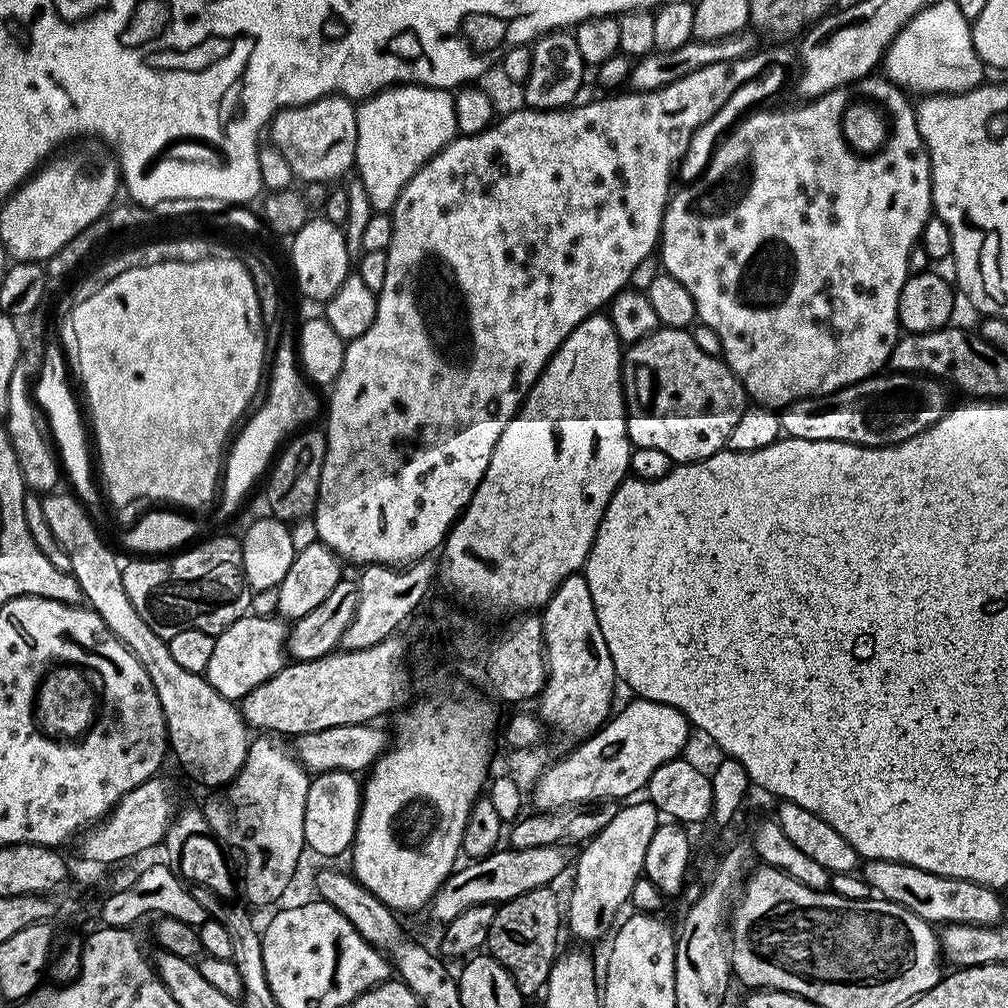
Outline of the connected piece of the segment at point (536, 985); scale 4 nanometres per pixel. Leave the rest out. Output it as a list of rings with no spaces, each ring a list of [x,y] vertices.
[[[551,887],[535,888],[518,898],[507,900],[505,904],[497,907],[494,923],[490,926],[487,951],[511,974],[521,996],[525,998],[539,997],[543,993],[558,955],[556,947],[560,944],[560,928],[562,932],[562,900],[559,900],[552,891]]]

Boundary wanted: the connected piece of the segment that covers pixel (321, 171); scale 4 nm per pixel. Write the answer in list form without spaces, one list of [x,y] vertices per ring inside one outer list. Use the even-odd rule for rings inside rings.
[[[324,96],[297,108],[284,108],[272,118],[271,147],[276,148],[290,162],[290,170],[297,181],[309,184],[336,182],[339,176],[353,171],[356,163],[357,105],[346,96]]]

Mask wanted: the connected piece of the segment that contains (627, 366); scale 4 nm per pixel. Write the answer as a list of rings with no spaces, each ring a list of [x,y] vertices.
[[[657,328],[654,334],[650,334],[646,338],[642,338],[637,344],[627,345],[626,351],[622,356],[622,379],[624,382],[624,394],[626,397],[626,415],[628,417],[628,438],[632,441],[636,448],[653,448],[654,450],[662,450],[662,454],[666,454],[676,464],[690,464],[694,460],[705,460],[721,451],[727,445],[730,438],[730,430],[734,430],[738,418],[742,418],[746,407],[746,393],[740,380],[731,372],[728,365],[724,363],[720,356],[711,356],[706,354],[698,346],[698,342],[694,342],[691,331],[682,328]]]

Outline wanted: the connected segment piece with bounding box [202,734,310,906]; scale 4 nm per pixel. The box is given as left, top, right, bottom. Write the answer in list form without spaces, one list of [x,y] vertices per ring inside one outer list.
[[[260,734],[249,743],[248,745],[248,756],[245,758],[245,764],[241,767],[239,773],[236,774],[234,780],[227,785],[223,790],[217,791],[216,794],[210,797],[206,806],[203,805],[202,811],[207,821],[207,827],[209,829],[219,829],[218,835],[225,836],[230,844],[234,846],[241,847],[241,851],[246,855],[245,860],[245,877],[242,881],[242,888],[246,896],[244,896],[245,901],[252,906],[257,906],[264,903],[274,903],[281,899],[280,895],[288,888],[288,883],[296,876],[296,867],[300,864],[300,851],[304,852],[306,845],[304,842],[304,832],[303,832],[303,814],[304,807],[306,806],[307,790],[310,783],[310,773],[299,760],[296,759],[295,755],[290,751],[283,739],[273,738],[268,734]]]

